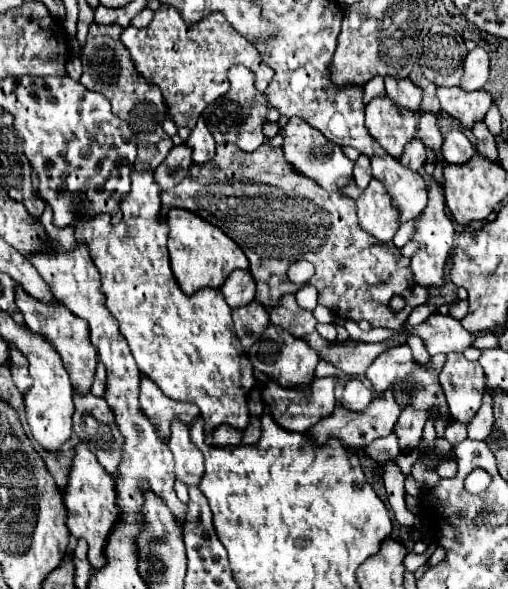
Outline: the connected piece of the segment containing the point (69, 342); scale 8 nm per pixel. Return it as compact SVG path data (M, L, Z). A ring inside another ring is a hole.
M16 286L16 306L24 314L26 326L32 332L42 334L56 348L56 352L62 358L62 364L64 364L66 372L70 374L74 392L76 394L88 394L90 386L92 386L92 380L94 380L96 364L98 364L98 350L90 342L88 324L82 318L76 318L74 314L68 314L68 310L64 310L64 306L60 306L60 302L54 304L54 306L46 306L44 302L36 302L36 298L28 298L28 294L24 294L24 290L20 290L20 286Z

